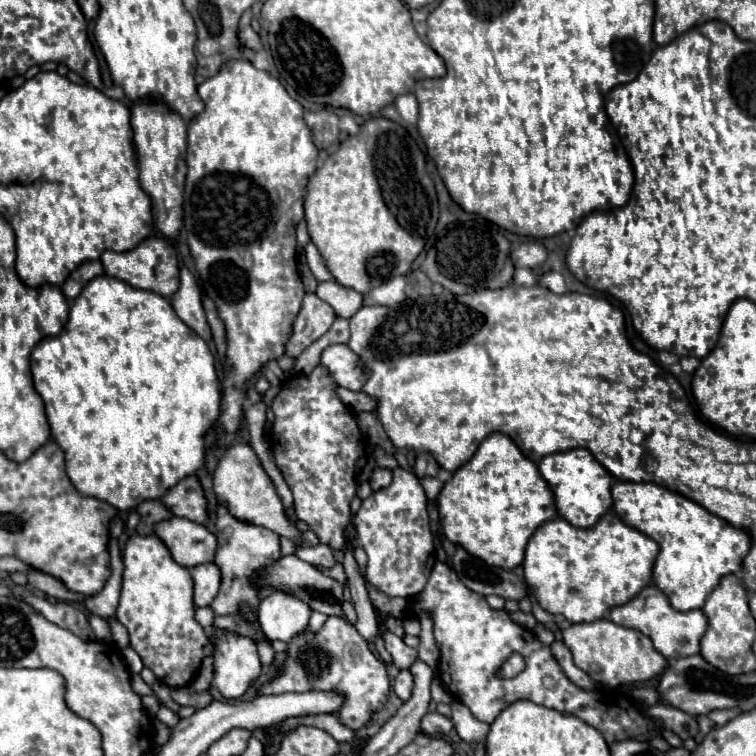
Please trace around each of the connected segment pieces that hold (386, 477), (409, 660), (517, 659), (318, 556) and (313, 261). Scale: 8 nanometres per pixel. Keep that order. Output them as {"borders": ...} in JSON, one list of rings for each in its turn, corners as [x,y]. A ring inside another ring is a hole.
{"borders":[[[[376,468],[376,470],[372,472],[370,486],[372,486],[372,490],[376,492],[376,490],[380,490],[380,488],[386,488],[386,486],[390,484],[390,480],[392,480],[392,472],[390,472],[390,470],[386,470],[386,468]]],[[[384,630],[384,632],[382,632],[382,638],[384,638],[384,642],[386,642],[386,650],[392,654],[392,660],[394,660],[394,664],[396,664],[400,670],[410,668],[410,666],[418,660],[416,648],[406,646],[406,644],[402,642],[402,638],[398,638],[396,634]]],[[[512,654],[500,668],[498,668],[498,676],[500,678],[514,678],[516,674],[520,674],[524,670],[524,658],[520,654]]],[[[318,544],[318,546],[312,546],[312,548],[298,548],[296,556],[300,560],[306,560],[306,562],[318,566],[318,568],[332,568],[336,564],[334,554],[326,544]]],[[[308,242],[308,244],[306,244],[306,262],[308,262],[308,266],[310,266],[310,270],[314,272],[314,276],[316,276],[316,280],[318,280],[318,282],[332,280],[332,276],[330,276],[328,268],[326,268],[326,264],[324,264],[322,256],[320,256],[320,252],[316,250],[316,246],[314,246],[312,242]]]]}

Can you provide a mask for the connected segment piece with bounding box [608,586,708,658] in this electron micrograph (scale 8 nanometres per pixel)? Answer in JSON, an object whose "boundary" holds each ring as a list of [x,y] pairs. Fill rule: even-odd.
{"boundary":[[[646,586],[640,594],[636,594],[630,602],[616,606],[608,612],[608,618],[624,628],[634,628],[642,634],[646,634],[654,648],[666,656],[666,658],[676,658],[678,656],[692,656],[700,652],[700,636],[704,634],[704,628],[708,626],[708,620],[704,620],[704,612],[692,610],[692,612],[678,612],[670,606],[668,598],[656,588],[656,586]]]}

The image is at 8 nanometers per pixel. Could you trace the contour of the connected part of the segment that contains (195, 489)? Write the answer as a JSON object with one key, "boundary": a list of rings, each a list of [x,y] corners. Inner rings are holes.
{"boundary":[[[186,476],[176,486],[172,486],[162,496],[162,502],[174,516],[188,518],[198,524],[206,522],[206,498],[196,476]]]}

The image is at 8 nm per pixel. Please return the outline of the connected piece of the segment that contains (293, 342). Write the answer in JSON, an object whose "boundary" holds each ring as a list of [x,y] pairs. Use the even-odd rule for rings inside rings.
{"boundary":[[[306,294],[300,314],[294,322],[292,338],[286,344],[286,354],[298,358],[312,342],[316,342],[320,336],[324,336],[330,330],[334,318],[336,314],[332,306],[328,306],[316,294]]]}

